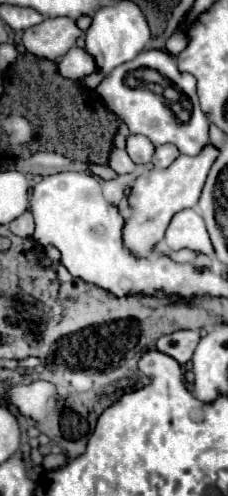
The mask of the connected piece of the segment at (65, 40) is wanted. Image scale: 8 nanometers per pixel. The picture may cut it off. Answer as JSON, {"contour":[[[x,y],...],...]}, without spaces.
{"contour":[[[45,18],[41,24],[31,26],[23,34],[23,46],[47,60],[59,60],[67,50],[71,50],[83,30],[71,18]]]}

